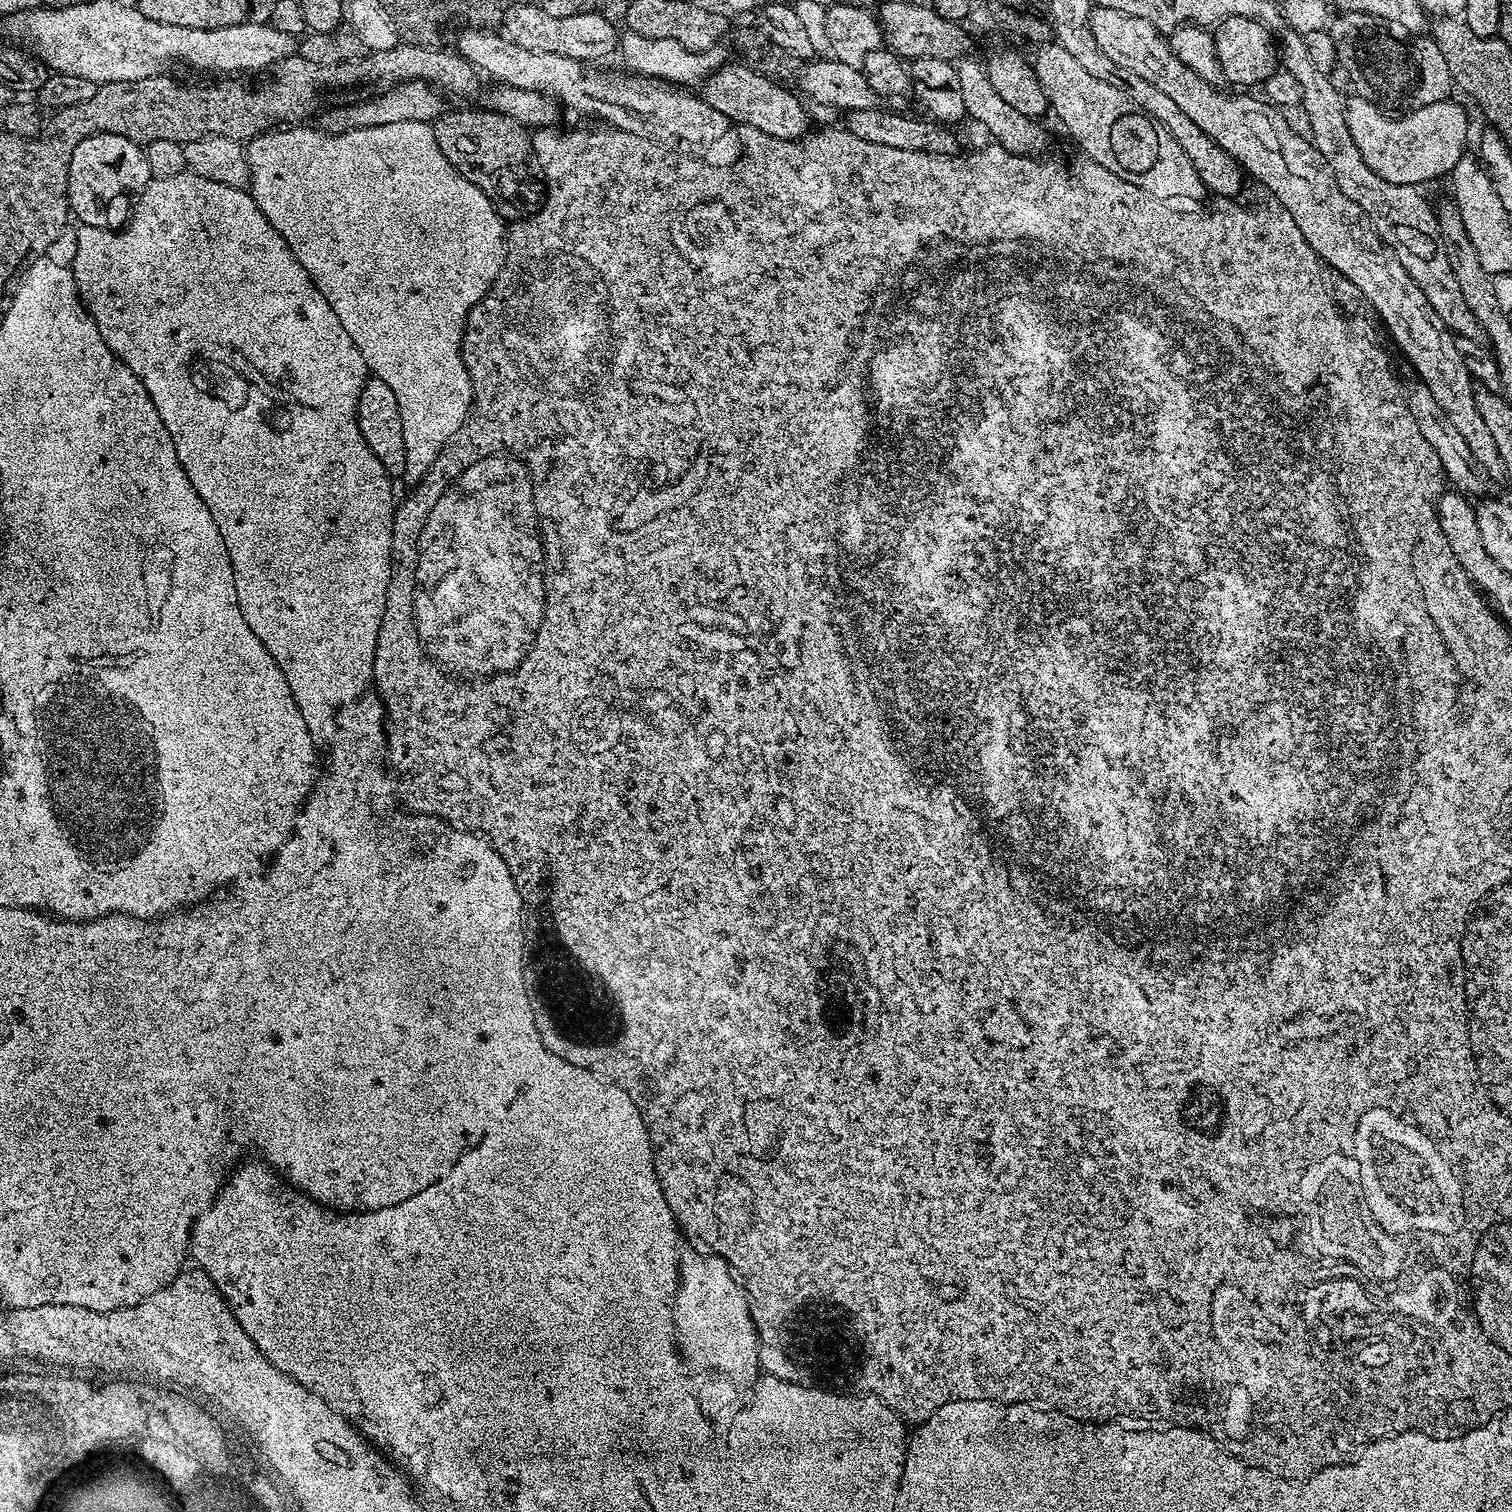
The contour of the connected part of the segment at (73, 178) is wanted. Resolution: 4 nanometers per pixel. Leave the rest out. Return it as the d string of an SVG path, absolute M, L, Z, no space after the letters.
M99 132L74 146L68 171L68 206L73 217L86 226L119 230L132 219L136 201L153 179L144 149L126 134Z

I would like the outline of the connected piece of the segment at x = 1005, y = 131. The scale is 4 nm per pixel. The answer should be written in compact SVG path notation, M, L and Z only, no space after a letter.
M961 59L956 64L958 82L962 90L962 102L966 102L967 115L973 116L992 135L989 137L995 143L1001 144L1006 150L1010 150L1019 156L1039 157L1043 153L1040 151L1043 150L1044 143L1048 140L1043 126L1040 125L1041 121L1031 116L1018 114L1018 110L1013 110L1007 102L1002 102L1002 98L998 98L994 86L990 86L987 67L981 61L979 64L976 60L967 59Z

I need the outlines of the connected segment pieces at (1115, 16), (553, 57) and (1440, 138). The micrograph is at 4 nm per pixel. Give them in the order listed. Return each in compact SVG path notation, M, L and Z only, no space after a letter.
M1093 7L1090 18L1090 30L1094 34L1094 42L1098 42L1100 52L1110 58L1110 62L1118 62L1126 70L1134 70L1138 78L1146 78L1153 86L1158 86L1162 94L1167 94L1174 103L1187 114L1193 122L1197 123L1226 154L1230 154L1249 177L1252 176L1264 188L1272 191L1272 196L1279 207L1288 211L1288 216L1294 218L1298 230L1302 230L1302 238L1316 251L1316 255L1334 273L1348 279L1361 291L1363 299L1380 315L1382 323L1388 327L1392 340L1404 351L1406 359L1412 363L1412 368L1418 380L1425 384L1427 389L1434 394L1435 401L1441 406L1443 413L1450 418L1452 425L1466 438L1466 445L1470 446L1470 453L1482 465L1489 477L1504 476L1504 463L1498 454L1498 446L1494 446L1494 437L1486 422L1482 422L1482 414L1478 414L1476 401L1476 388L1466 364L1455 345L1455 335L1445 326L1442 318L1438 318L1434 306L1426 302L1426 294L1418 290L1414 278L1406 274L1406 266L1398 262L1394 250L1384 244L1382 238L1375 233L1370 219L1357 203L1350 201L1342 194L1341 187L1334 180L1334 173L1330 170L1329 163L1322 158L1307 135L1299 136L1288 125L1288 120L1279 107L1269 103L1268 100L1256 94L1240 94L1244 96L1231 96L1228 92L1219 92L1217 85L1211 80L1203 80L1198 73L1190 70L1178 54L1174 54L1171 43L1166 39L1165 33L1159 32L1150 22L1142 18L1134 18L1122 10Z
M464 30L459 33L459 36L460 38L454 44L455 49L461 56L465 56L485 77L493 76L496 82L510 84L515 88L547 92L549 96L559 101L565 109L568 107L573 108L576 112L585 112L588 116L601 116L608 123L605 125L611 126L615 131L629 132L635 136L641 136L668 150L679 149L681 153L697 160L703 160L705 164L710 166L726 166L727 164L737 163L737 129L732 121L726 118L726 114L714 110L714 106L710 106L699 95L691 96L688 93L691 91L676 90L680 92L671 92L671 87L661 86L655 79L643 78L636 74L607 76L604 72L584 72L585 65L581 61L574 58L562 58L562 54L534 54L530 50L522 50L522 46L518 46L496 30Z
M1353 95L1345 103L1345 122L1366 166L1386 182L1424 186L1427 180L1450 174L1465 156L1468 112L1452 98L1422 106L1407 114L1385 114L1370 100Z

